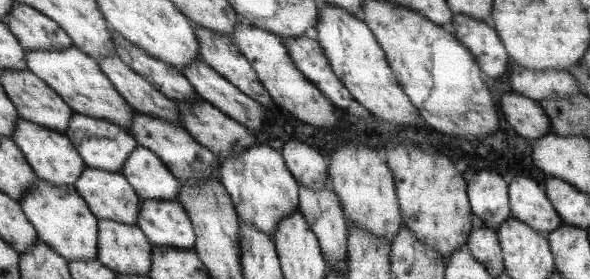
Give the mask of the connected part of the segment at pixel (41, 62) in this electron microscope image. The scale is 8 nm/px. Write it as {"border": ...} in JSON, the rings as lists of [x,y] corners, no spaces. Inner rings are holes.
{"border":[[[75,46],[63,50],[27,50],[24,53],[27,70],[48,84],[77,114],[104,119],[129,132],[132,108],[118,94],[111,81],[101,72],[96,59],[87,56]]]}

